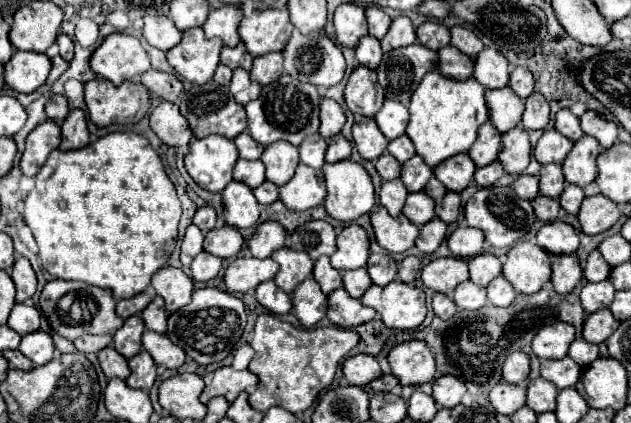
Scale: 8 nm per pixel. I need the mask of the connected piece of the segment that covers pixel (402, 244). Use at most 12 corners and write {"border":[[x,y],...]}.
{"border":[[384,208],[370,214],[384,250],[402,254],[414,246],[418,226]]}

